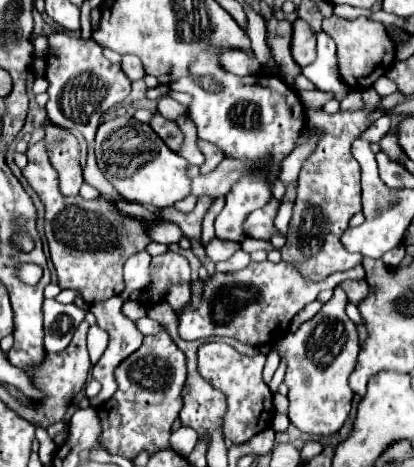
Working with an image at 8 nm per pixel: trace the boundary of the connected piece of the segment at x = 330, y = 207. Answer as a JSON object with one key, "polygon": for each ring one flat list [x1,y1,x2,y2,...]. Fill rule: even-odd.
{"polygon":[[376,89,362,91,362,107,350,111,338,111,336,115,326,115,324,111,306,109,308,127,316,129,318,143,312,155,304,161,300,179,298,179,298,195,292,209,288,241,282,247,282,261,288,261,304,273,306,279,322,281,336,271,348,271,362,263,362,257,356,253,348,253,340,245,342,233,348,229,348,221,362,211,360,205,360,165,350,153,350,145,358,139,370,125,370,115,374,111,386,111,380,105,382,97]]}

